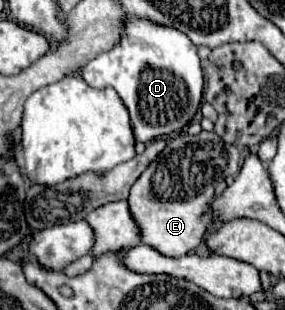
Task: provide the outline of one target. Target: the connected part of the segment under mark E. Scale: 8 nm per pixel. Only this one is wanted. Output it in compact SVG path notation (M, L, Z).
M201 130L197 136L179 134L147 166L131 188L129 208L141 230L141 242L165 256L195 252L209 228L215 186L239 172L239 150L215 132Z

